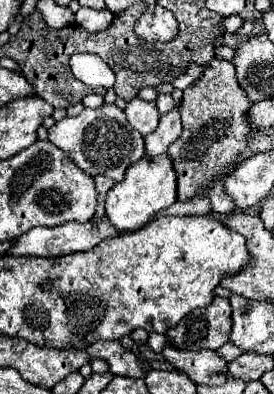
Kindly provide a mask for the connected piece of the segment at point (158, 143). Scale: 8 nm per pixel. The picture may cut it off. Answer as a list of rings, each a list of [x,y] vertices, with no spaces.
[[[174,108],[172,112],[160,116],[160,124],[158,128],[144,136],[144,142],[146,142],[146,156],[152,158],[152,156],[160,156],[160,154],[166,154],[170,144],[174,144],[182,134],[182,124],[180,124],[180,112],[178,108]]]

